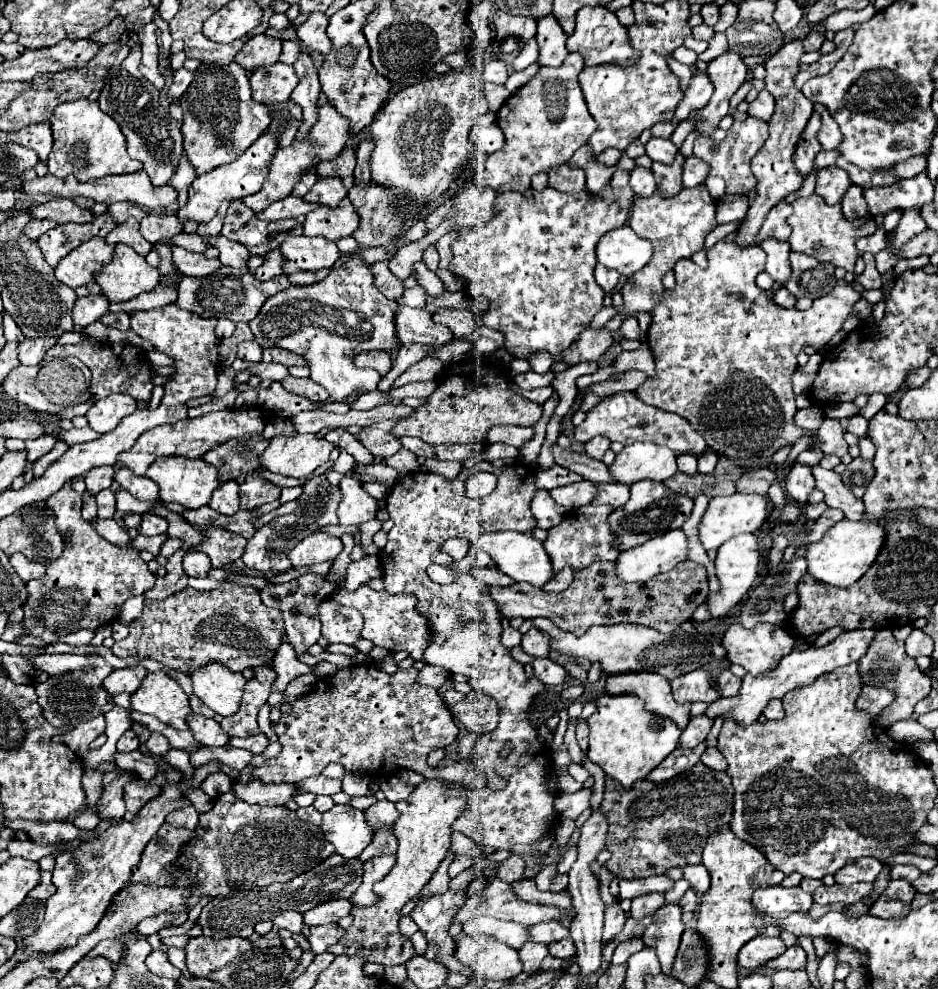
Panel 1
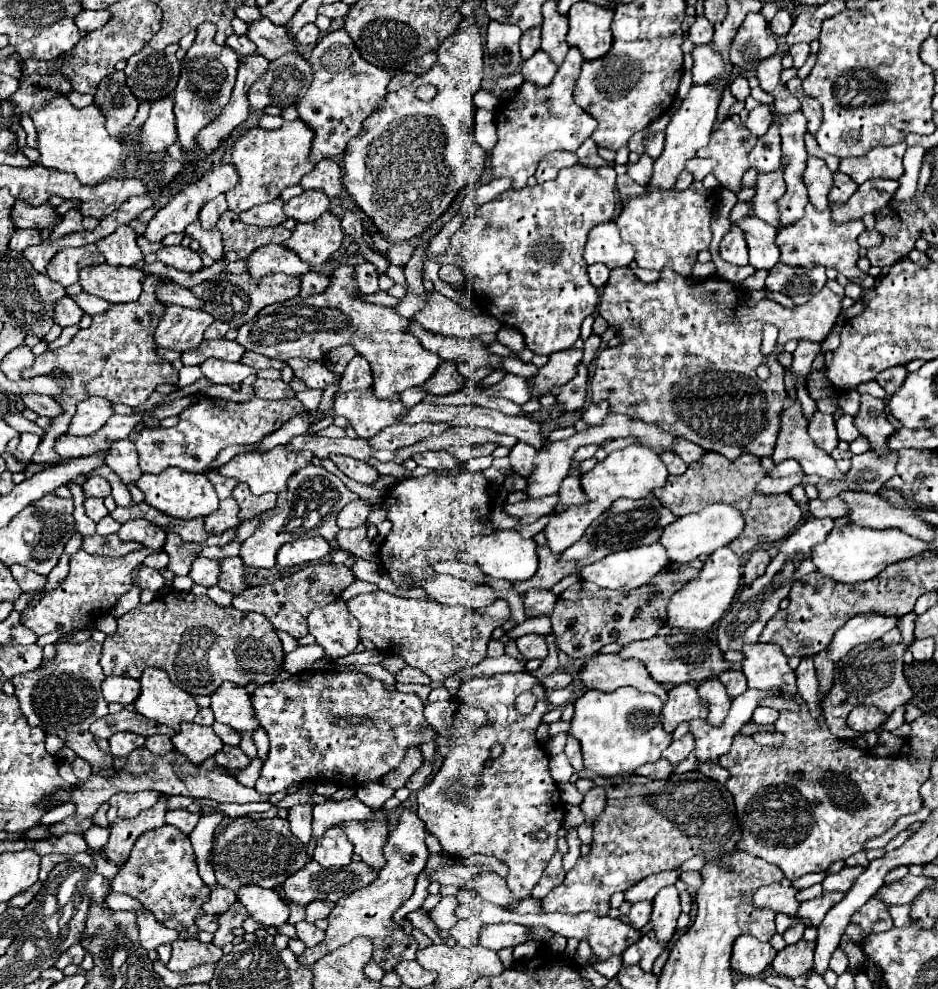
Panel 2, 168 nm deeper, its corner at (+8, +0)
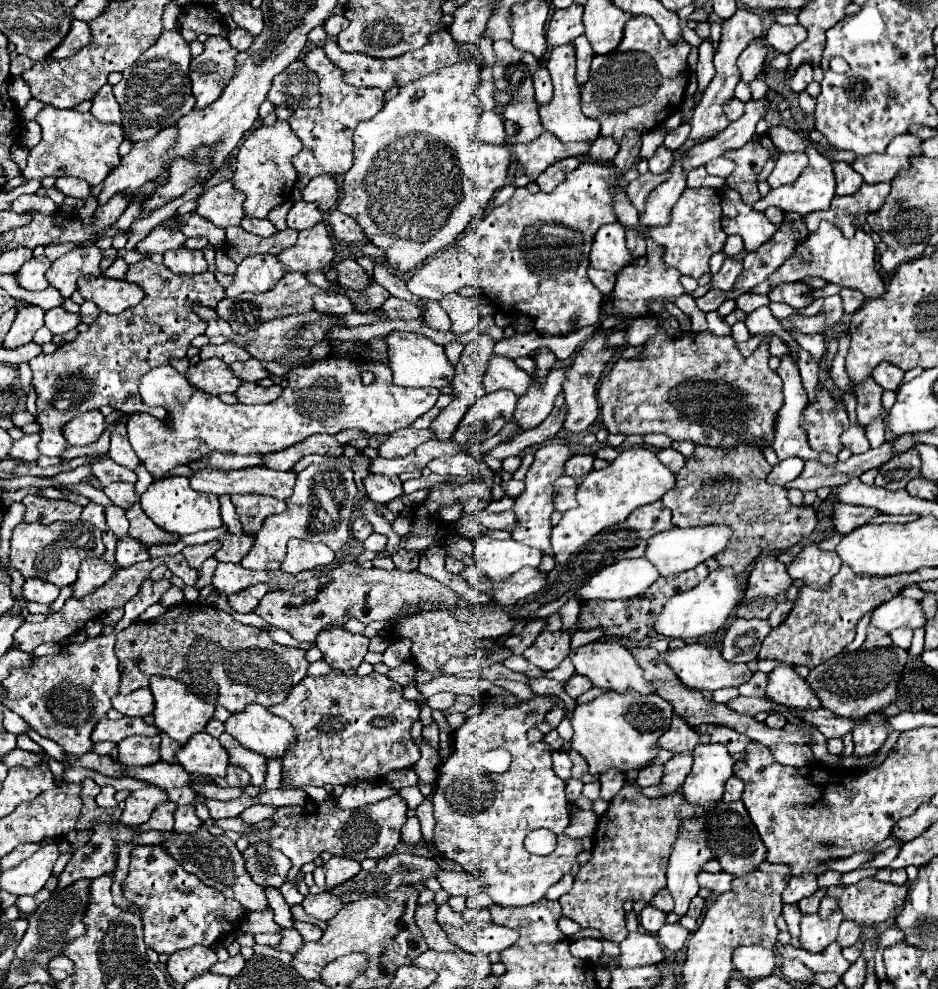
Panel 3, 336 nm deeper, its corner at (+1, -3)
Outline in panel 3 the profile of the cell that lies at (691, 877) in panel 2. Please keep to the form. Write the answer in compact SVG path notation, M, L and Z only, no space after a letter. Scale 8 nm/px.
M701 872L701 874L697 876L697 880L699 880L699 886L701 886L701 888L707 888L707 890L711 890L711 892L715 892L715 894L721 894L721 892L727 892L727 890L731 888L733 876L727 874L727 872L719 872L719 874Z

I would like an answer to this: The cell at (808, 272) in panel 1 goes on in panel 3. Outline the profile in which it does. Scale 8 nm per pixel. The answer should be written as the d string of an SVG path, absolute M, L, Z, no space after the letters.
M791 282L791 284L779 284L769 292L771 302L785 302L793 308L805 308L813 302L815 288L805 282Z

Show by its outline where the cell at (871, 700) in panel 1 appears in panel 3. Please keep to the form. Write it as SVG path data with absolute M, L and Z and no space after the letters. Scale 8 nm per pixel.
M879 712L869 714L861 720L859 726L855 726L853 732L853 742L855 742L855 754L857 756L865 756L865 754L873 754L875 750L879 750L883 746L883 742L887 740L891 728L887 728L887 718Z

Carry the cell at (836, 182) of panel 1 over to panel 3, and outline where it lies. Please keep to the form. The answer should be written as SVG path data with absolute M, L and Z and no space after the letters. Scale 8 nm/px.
M809 146L805 152L809 156L809 166L803 170L803 174L799 176L799 180L795 184L791 184L791 186L775 188L765 198L757 200L753 206L759 212L763 212L767 206L777 206L783 212L797 212L797 214L805 216L805 214L811 214L811 212L827 210L829 208L829 204L831 204L831 200L835 196L835 176L833 176L831 160L825 158L821 152L817 152L817 148L813 148L813 146Z

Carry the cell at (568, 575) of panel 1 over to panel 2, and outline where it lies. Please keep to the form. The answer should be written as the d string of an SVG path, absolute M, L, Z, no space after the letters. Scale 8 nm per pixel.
M530 589L528 595L524 595L524 611L526 619L534 617L550 617L554 611L556 597L552 591L546 589Z

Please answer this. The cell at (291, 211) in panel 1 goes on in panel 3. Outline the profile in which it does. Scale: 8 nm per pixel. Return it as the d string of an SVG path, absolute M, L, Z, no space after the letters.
M245 216L245 218L241 220L241 226L243 226L247 232L257 234L257 236L271 236L271 234L277 232L277 228L273 226L273 222L271 222L269 218L259 220L259 218L249 218L249 216Z

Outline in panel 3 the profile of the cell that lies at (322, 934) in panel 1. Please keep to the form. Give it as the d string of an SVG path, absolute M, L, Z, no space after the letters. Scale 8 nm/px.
M295 920L295 930L303 936L305 942L317 942L323 936L323 930L315 924L307 924L307 922L299 922Z

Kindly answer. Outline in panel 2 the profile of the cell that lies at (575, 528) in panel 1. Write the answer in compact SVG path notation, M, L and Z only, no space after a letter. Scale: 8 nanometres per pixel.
M538 547L538 571L528 579L528 581L520 581L514 583L514 589L518 593L528 593L534 587L540 589L550 589L554 587L562 577L572 575L576 571L576 565L572 565L572 561L562 561L560 555L554 555L548 547Z

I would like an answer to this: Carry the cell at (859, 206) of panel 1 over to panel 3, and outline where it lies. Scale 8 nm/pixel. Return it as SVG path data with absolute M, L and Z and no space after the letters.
M833 162L833 170L835 170L835 178L837 178L837 194L839 196L851 196L855 192L859 192L863 178L851 168L851 164L847 162Z

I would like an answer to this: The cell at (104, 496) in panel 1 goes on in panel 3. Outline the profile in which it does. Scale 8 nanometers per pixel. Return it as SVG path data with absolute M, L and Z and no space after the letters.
M89 502L83 512L81 512L81 520L83 522L91 522L93 526L97 526L99 530L105 530L107 524L105 524L105 508L95 504L95 502Z

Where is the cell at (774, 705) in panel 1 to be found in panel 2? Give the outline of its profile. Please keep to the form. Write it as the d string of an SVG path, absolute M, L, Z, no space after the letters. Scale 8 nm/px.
M758 707L756 711L754 711L754 723L758 723L758 725L772 725L772 723L776 723L776 719L778 719L778 713L774 711L774 709L768 709L768 707Z

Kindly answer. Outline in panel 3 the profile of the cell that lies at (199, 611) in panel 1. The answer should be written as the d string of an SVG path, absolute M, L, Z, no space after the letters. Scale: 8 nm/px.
M187 600L155 620L133 622L119 632L115 656L123 664L121 694L147 688L149 678L159 674L183 682L201 700L221 704L229 712L241 712L251 702L271 706L285 700L289 688L307 676L309 666L305 650L281 646L265 630L237 622L229 612Z

